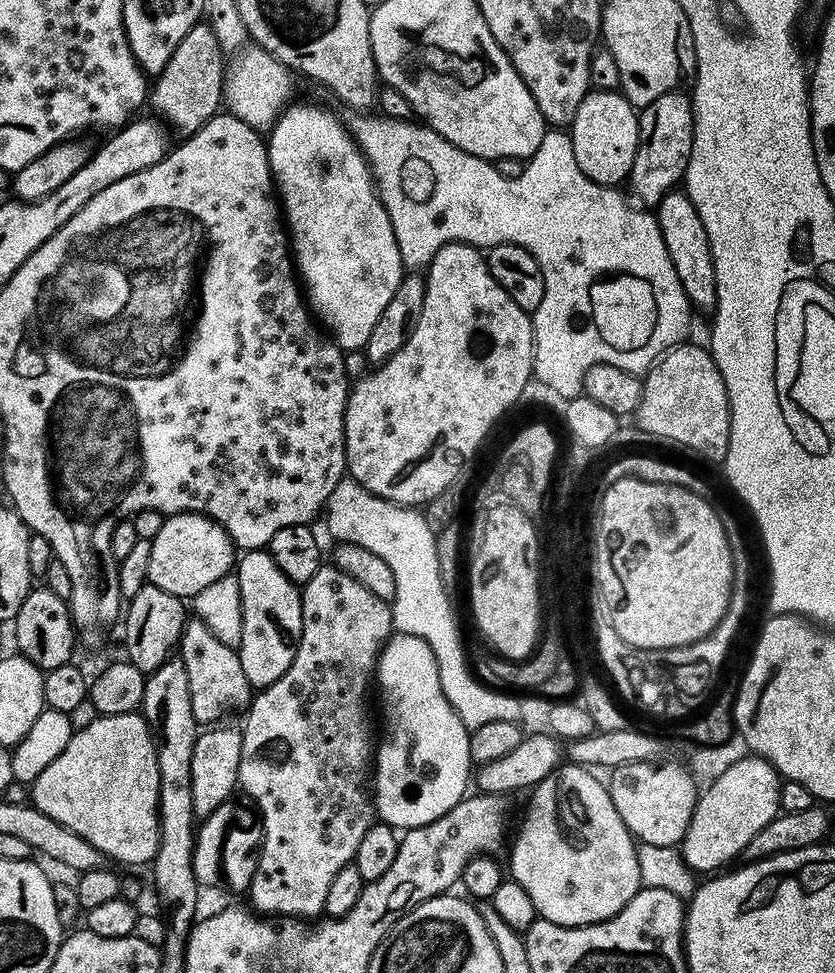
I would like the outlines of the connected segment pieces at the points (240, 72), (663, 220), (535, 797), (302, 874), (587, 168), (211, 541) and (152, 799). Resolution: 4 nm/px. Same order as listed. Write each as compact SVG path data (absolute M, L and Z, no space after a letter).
M255 46L245 47L232 61L223 82L223 99L226 108L228 106L227 111L254 129L271 129L293 99L293 73L279 64L269 52Z
M673 190L667 192L660 203L655 205L654 215L662 230L662 238L666 242L666 254L670 254L670 262L674 262L674 270L678 270L678 282L682 282L682 290L688 295L688 303L700 312L716 311L716 271L714 258L710 250L710 238L706 234L706 226L696 209L696 203L688 197L687 191Z
M565 763L556 769L551 776L547 776L541 784L537 784L531 789L530 796L532 801L528 804L528 813L524 816L524 821L520 824L520 833L516 836L516 841L512 844L512 872L511 879L518 882L518 886L522 886L522 890L526 890L526 894L530 894L530 902L534 902L539 919L549 920L555 924L561 924L567 928L581 928L584 924L599 924L602 920L608 920L611 916L616 916L630 902L630 898L634 898L636 893L640 891L642 885L639 876L639 862L637 854L637 841L634 839L632 832L626 826L626 822L622 822L622 818L618 814L618 810L614 810L614 802L612 801L612 793L587 767L581 767L574 763Z
M331 562L321 564L317 573L309 581L302 584L300 593L302 602L302 634L294 654L294 662L290 662L290 670L278 678L269 688L257 691L247 705L248 717L242 723L242 758L240 759L239 787L243 795L252 799L259 813L259 829L263 833L257 855L257 868L250 887L252 894L251 907L260 914L275 914L280 918L316 918L324 912L326 893L330 891L330 882L334 874L348 864L353 863L356 851L369 827L374 823L374 808L370 803L370 769L374 764L374 736L372 740L372 716L368 713L368 683L371 685L376 670L376 660L380 650L393 635L392 609L389 601L378 598L378 594L370 594L362 582L354 582L350 574L338 570Z
M589 91L582 98L582 106L574 114L570 135L574 146L574 158L582 166L582 174L605 186L620 186L631 177L634 154L638 150L640 117L623 92Z
M198 512L169 515L151 541L147 581L183 600L193 598L203 588L229 575L238 556L228 532L208 516Z
M127 712L117 716L97 715L85 728L77 727L66 750L38 774L30 786L30 804L54 822L80 835L109 861L147 865L155 858L160 840L159 774L157 741L143 715Z

